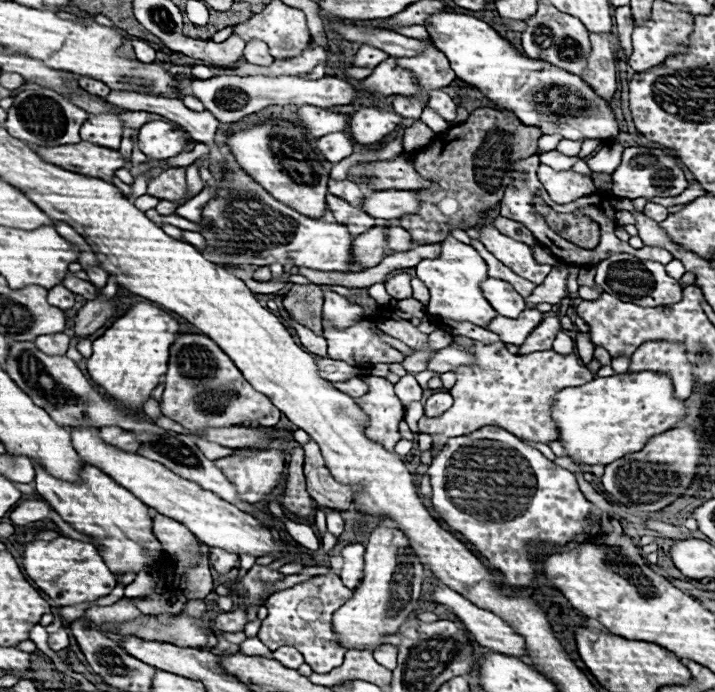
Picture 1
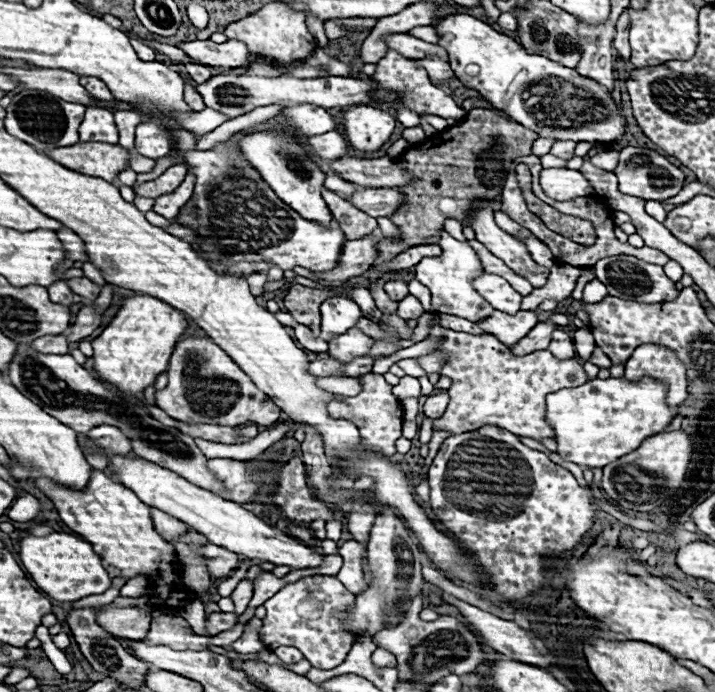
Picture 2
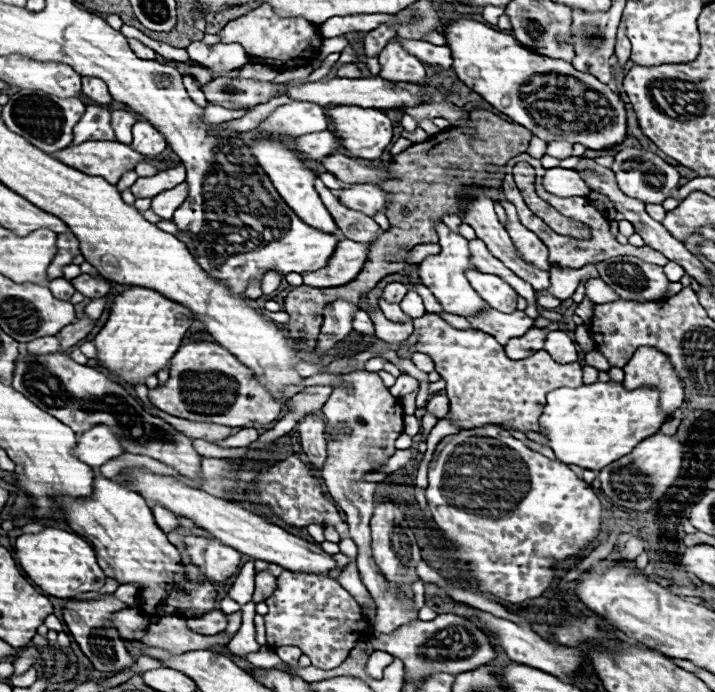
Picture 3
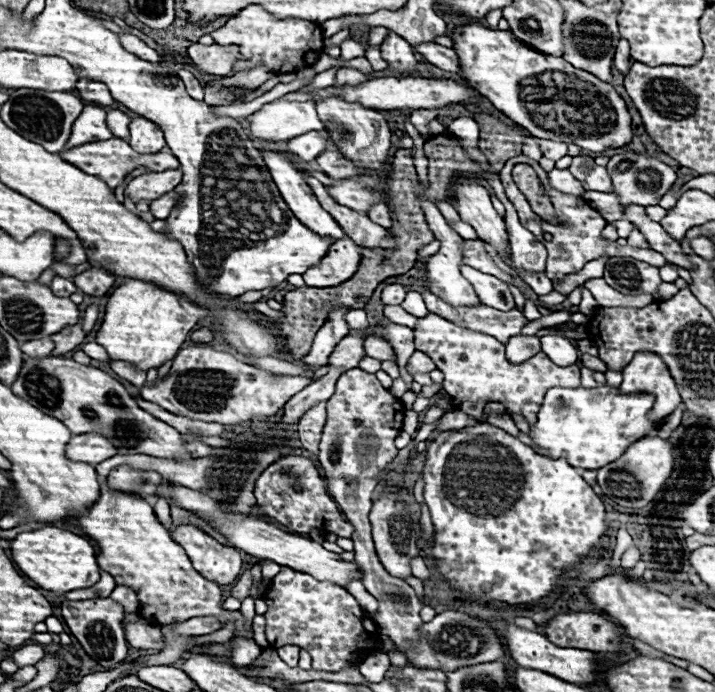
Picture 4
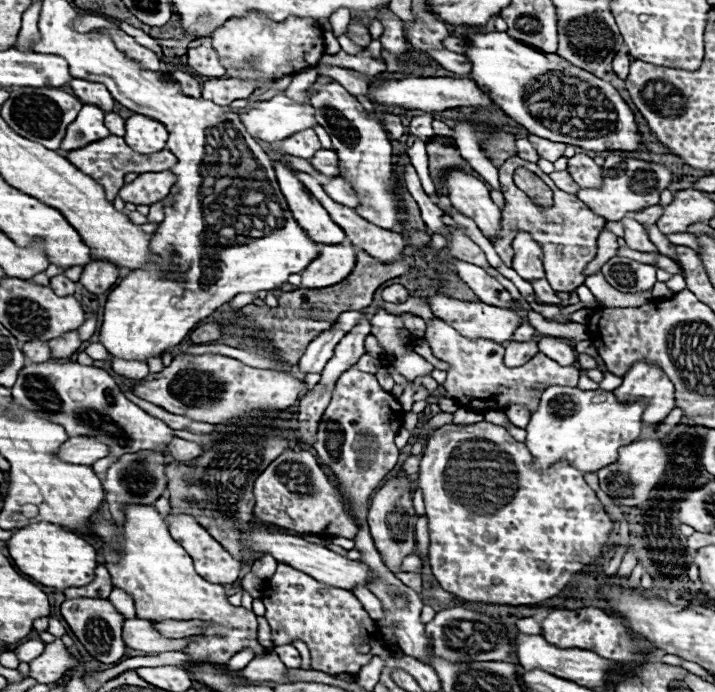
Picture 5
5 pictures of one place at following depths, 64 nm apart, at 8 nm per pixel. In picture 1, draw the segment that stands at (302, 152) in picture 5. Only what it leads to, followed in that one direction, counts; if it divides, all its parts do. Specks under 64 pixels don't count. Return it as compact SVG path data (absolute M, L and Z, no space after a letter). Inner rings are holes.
M332 132L314 140L316 148L324 154L328 162L340 162L352 154L352 140L346 132Z

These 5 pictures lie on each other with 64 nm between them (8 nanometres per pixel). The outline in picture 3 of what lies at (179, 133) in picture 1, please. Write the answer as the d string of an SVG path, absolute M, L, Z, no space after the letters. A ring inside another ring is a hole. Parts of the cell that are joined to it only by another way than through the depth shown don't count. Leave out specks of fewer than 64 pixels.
M140 120L132 126L132 150L144 154L144 156L158 156L164 152L164 148L168 146L164 136L146 120Z

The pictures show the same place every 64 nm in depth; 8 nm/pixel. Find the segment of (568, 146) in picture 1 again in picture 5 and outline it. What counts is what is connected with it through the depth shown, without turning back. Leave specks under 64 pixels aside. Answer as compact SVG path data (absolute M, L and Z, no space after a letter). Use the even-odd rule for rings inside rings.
M528 134L528 140L530 140L532 146L536 148L538 156L540 156L540 158L546 158L546 160L550 160L550 162L556 162L556 160L564 154L564 148L566 148L566 144L562 144L562 142L552 142L552 140L534 136L534 134Z

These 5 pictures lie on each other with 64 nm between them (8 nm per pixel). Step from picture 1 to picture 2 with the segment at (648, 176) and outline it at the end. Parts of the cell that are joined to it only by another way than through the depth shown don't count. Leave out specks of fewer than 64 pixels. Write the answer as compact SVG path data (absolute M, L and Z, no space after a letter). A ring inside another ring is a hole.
M626 146L620 150L620 160L618 166L614 168L614 174L618 176L618 188L620 192L628 196L636 196L642 200L656 200L662 202L666 198L676 196L682 186L684 186L684 174L680 168L670 164L664 156L660 156L654 150L648 148L636 148L636 146Z

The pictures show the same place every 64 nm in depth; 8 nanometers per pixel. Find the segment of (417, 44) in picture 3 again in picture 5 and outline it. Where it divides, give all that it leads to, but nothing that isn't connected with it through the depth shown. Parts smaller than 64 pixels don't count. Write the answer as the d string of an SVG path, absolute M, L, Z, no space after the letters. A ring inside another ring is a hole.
M428 50L430 58L434 58L436 62L440 62L446 70L458 74L458 76L466 76L470 72L470 62L464 54L456 54L450 50Z

